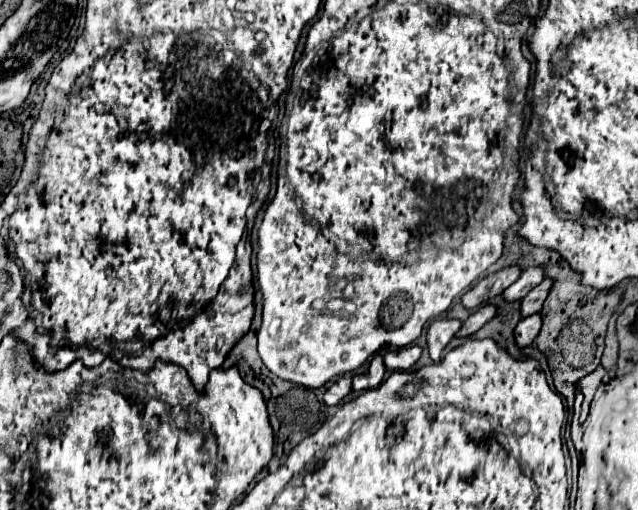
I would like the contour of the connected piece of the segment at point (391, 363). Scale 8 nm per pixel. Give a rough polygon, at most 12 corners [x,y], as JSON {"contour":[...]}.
{"contour":[[419,345],[383,355],[387,371],[407,371],[421,355]]}

